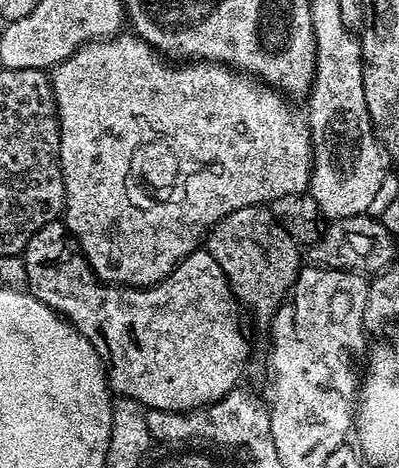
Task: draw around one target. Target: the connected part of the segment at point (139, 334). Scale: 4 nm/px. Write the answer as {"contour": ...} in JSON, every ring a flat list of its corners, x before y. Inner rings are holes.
{"contour":[[55,219,46,226,42,226,42,230,34,233,28,245,24,247,22,257,25,264,26,278,28,279,27,291,31,292,34,298,38,298,38,302,50,306,50,310,54,310,59,316,64,317,69,324,76,327,91,342,94,350,104,362,104,367,108,373,108,383,113,393,119,394,121,397,132,397,146,409,157,408,158,410,191,412,220,400,227,392,232,391,233,388,241,383,240,371,243,370,244,363,248,360,248,340,244,337,243,330,240,329,240,316,236,313,238,301,232,295,232,287,228,284,228,279,224,277,222,266,218,266,218,262,208,251,197,250,191,252,182,263,176,265,175,270,166,279,152,285,150,288,113,286,103,283,93,274,92,267,88,264,88,259,76,247,76,241,72,239,68,227,59,219]]}

